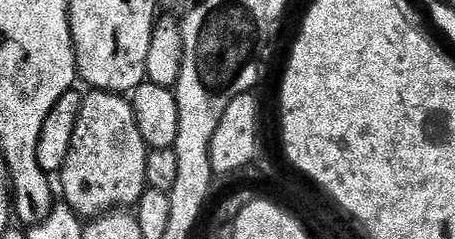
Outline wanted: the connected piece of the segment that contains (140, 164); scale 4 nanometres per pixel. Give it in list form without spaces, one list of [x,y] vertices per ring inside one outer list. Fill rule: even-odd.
[[[104,89],[87,92],[82,98],[80,119],[76,119],[72,151],[68,151],[68,159],[60,174],[65,204],[82,219],[137,206],[148,188],[147,152],[148,146],[140,133],[133,104],[120,93],[107,93]]]

